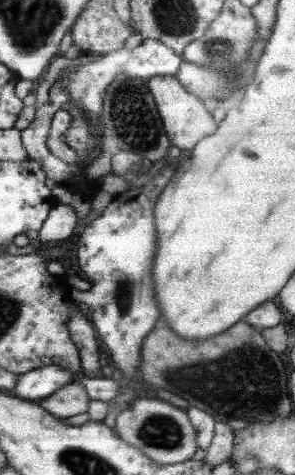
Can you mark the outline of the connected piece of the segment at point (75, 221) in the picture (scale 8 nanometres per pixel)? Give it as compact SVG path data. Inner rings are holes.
M57 203L44 228L40 231L39 239L43 242L63 241L63 239L75 237L77 227L79 227L79 214L75 207Z

